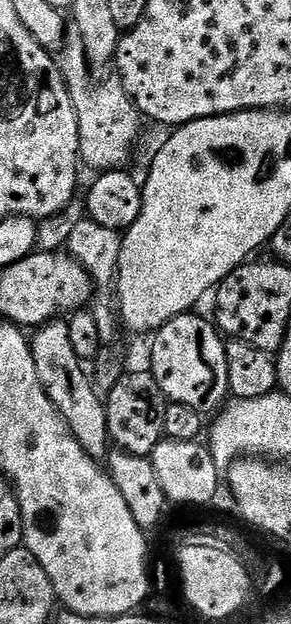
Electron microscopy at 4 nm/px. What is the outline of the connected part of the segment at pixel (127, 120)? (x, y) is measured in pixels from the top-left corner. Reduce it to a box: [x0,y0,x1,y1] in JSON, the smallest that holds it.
[59,34,143,170]

